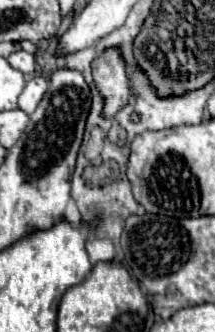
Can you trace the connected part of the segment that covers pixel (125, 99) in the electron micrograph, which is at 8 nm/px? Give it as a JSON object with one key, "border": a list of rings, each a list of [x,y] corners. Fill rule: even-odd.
{"border":[[[107,49],[101,57],[93,61],[93,79],[99,93],[105,99],[105,115],[117,113],[131,101],[131,91],[127,75],[123,69],[123,59],[115,49]]]}

